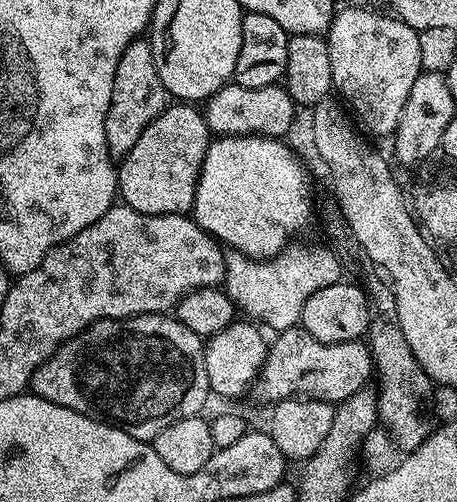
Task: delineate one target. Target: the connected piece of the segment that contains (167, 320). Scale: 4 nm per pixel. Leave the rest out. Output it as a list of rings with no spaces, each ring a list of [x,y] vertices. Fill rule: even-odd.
[[[155,314],[153,316],[129,316],[127,320],[97,320],[89,324],[80,334],[76,334],[71,340],[65,340],[41,366],[35,370],[34,376],[30,379],[29,391],[33,395],[44,398],[48,402],[56,402],[56,406],[64,406],[68,410],[76,410],[93,420],[105,420],[108,424],[115,424],[123,432],[127,432],[132,438],[143,442],[153,441],[164,426],[172,426],[179,418],[199,415],[203,411],[206,399],[211,399],[210,383],[208,382],[208,366],[204,366],[204,354],[206,346],[203,337],[198,336],[188,326],[184,326],[177,318],[170,314]]]

